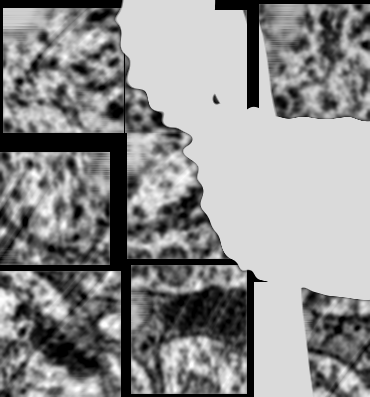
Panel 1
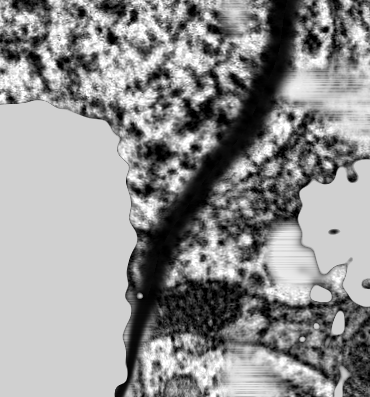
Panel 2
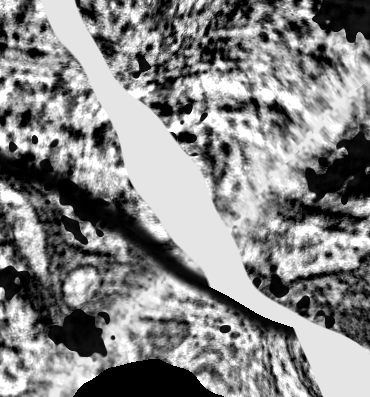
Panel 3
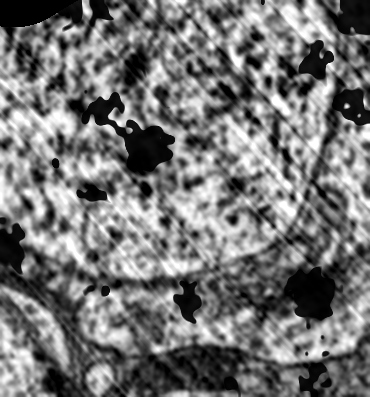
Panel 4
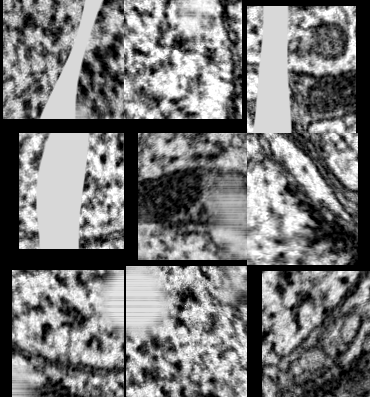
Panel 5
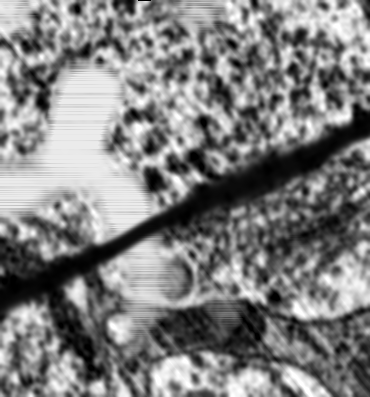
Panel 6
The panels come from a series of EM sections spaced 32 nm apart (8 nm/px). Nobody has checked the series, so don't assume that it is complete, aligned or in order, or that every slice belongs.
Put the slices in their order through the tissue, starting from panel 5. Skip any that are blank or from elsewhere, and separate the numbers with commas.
5, 2, 6, 1, 4, 3

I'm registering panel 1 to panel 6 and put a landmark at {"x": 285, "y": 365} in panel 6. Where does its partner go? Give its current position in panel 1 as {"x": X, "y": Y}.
{"x": 319, "y": 356}

